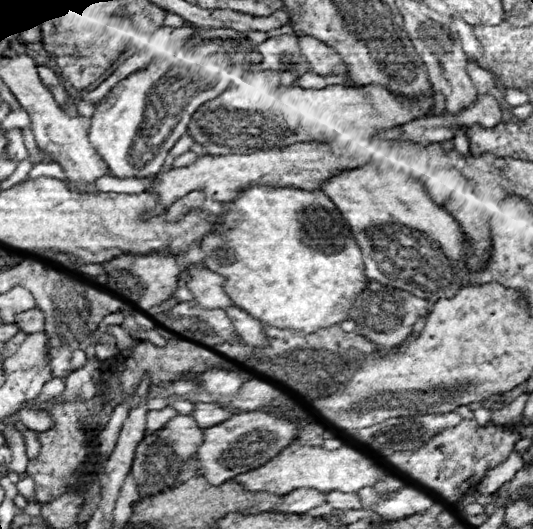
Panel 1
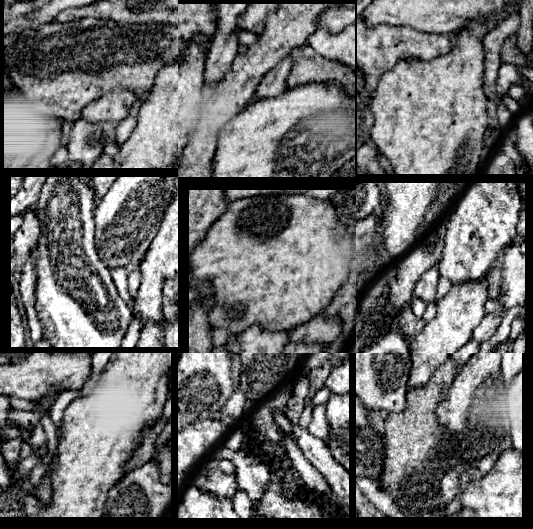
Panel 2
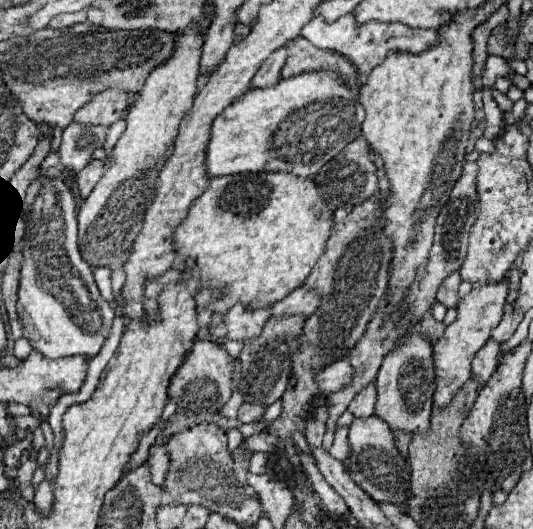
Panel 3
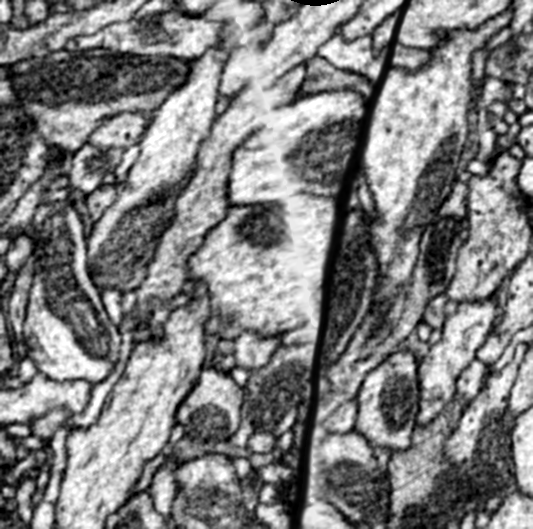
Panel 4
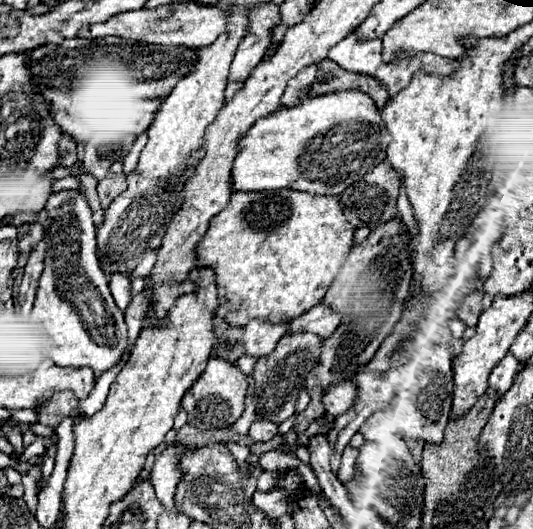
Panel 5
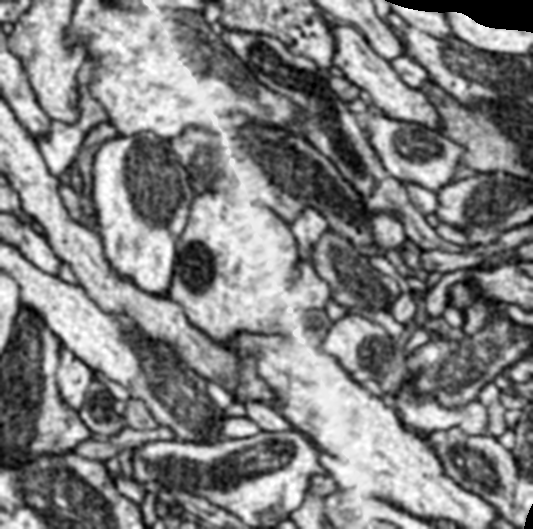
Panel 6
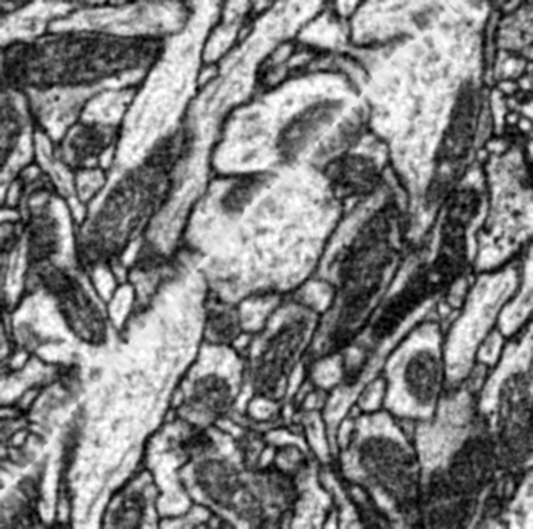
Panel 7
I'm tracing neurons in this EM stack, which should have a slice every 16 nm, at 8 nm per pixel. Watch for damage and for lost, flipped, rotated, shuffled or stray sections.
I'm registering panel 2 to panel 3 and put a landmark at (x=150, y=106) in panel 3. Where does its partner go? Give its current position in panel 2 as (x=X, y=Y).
(x=161, y=103)

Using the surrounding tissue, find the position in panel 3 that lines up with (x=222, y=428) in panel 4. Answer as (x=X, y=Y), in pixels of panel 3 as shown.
(x=215, y=399)

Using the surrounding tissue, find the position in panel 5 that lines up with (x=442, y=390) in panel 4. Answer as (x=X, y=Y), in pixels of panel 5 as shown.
(x=474, y=386)

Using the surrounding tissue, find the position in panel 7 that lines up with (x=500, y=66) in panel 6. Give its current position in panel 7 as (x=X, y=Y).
(x=519, y=437)

